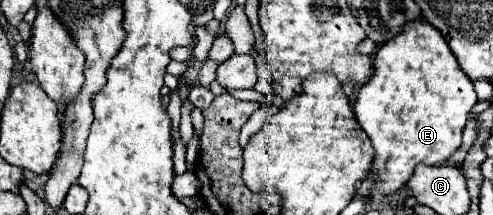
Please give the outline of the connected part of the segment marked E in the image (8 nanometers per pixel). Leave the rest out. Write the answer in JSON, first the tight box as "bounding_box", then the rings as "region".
{"bounding_box":[353,22,477,196],"region":[[[409,22],[405,32],[385,42],[373,56],[373,70],[373,78],[359,88],[353,112],[357,124],[365,130],[375,150],[369,176],[379,182],[377,192],[389,196],[409,182],[417,164],[445,164],[447,158],[461,146],[461,134],[471,108],[477,104],[477,94],[471,80],[465,78],[465,72],[457,66],[457,58],[453,58],[453,52],[445,38],[441,38],[441,32],[427,22]]]}

